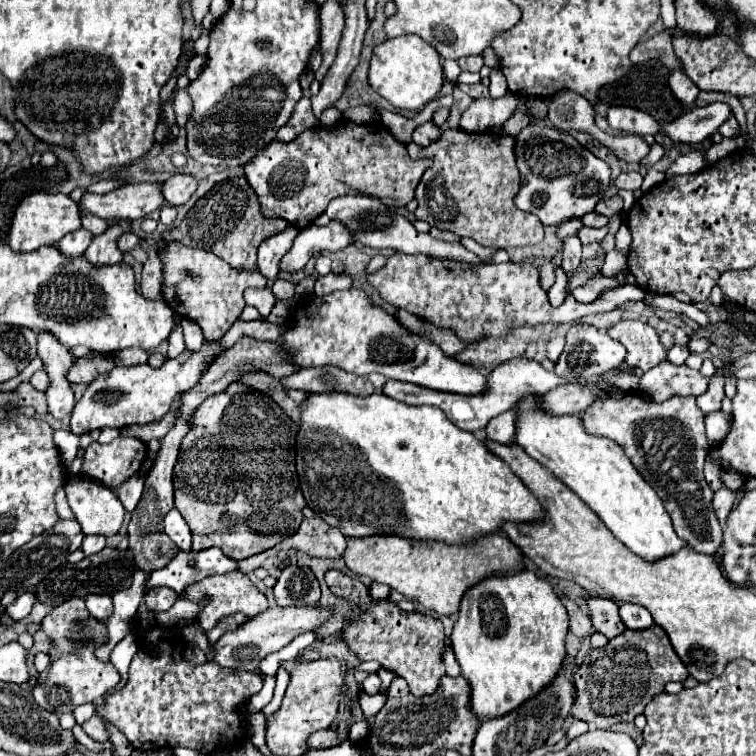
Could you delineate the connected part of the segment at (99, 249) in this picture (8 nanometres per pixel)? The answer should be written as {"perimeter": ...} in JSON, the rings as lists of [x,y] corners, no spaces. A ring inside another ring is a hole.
{"perimeter":[[[114,224],[114,226],[110,226],[104,234],[96,236],[92,240],[88,250],[84,252],[84,258],[92,266],[108,266],[108,264],[122,262],[122,252],[118,252],[116,240],[118,240],[120,234],[124,234],[128,230],[130,230],[130,224]]]}

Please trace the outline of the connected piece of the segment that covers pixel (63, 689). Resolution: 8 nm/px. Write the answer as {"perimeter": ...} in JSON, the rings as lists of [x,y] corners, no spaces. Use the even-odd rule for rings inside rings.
{"perimeter":[[[84,598],[66,600],[52,608],[52,612],[42,620],[42,628],[52,640],[52,648],[48,650],[50,664],[44,672],[40,672],[38,686],[32,688],[32,696],[38,706],[54,714],[74,712],[80,704],[102,700],[102,696],[120,682],[120,674],[114,664],[102,662],[94,654],[96,648],[108,638],[108,628],[102,620],[90,616]]]}

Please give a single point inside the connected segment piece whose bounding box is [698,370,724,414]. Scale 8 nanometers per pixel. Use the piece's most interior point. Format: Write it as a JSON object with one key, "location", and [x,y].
{"location":[709,401]}

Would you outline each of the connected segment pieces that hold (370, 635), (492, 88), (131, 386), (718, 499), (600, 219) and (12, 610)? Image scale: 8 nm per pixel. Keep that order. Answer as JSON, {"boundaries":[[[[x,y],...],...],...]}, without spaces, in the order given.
{"boundaries":[[[[328,570],[324,578],[332,594],[356,604],[364,612],[362,616],[344,622],[344,642],[348,644],[348,650],[360,660],[376,660],[382,668],[402,676],[416,698],[434,694],[440,686],[440,678],[446,674],[442,662],[442,652],[446,650],[444,624],[428,614],[404,612],[394,602],[372,600],[368,586],[340,570]]],[[[492,69],[489,78],[489,92],[492,98],[500,98],[508,92],[506,78],[500,69]]],[[[206,342],[200,352],[188,354],[182,352],[176,358],[168,358],[160,368],[150,368],[148,364],[130,366],[130,368],[114,368],[106,376],[98,376],[84,392],[84,396],[76,402],[72,412],[70,430],[74,434],[86,434],[96,428],[124,428],[130,424],[150,424],[158,422],[172,406],[176,394],[190,390],[208,364],[220,354],[216,342]]],[[[722,488],[718,492],[714,492],[714,500],[712,500],[712,506],[714,506],[714,512],[716,512],[716,518],[720,520],[720,524],[726,522],[726,516],[730,514],[732,506],[734,506],[734,492],[728,490],[728,488]]],[[[590,212],[590,214],[582,216],[582,222],[584,222],[586,226],[592,226],[592,228],[602,228],[602,226],[608,224],[608,216],[598,214],[598,212]]],[[[26,592],[26,594],[18,596],[12,604],[6,606],[6,614],[8,614],[14,622],[24,620],[24,618],[30,614],[34,602],[36,602],[36,600],[34,600],[34,592]]]]}

